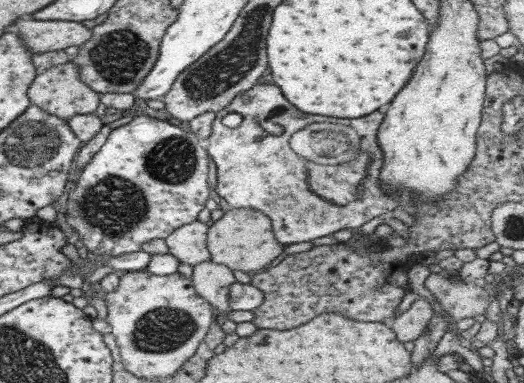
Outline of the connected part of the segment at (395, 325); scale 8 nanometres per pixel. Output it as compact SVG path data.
M417 297L408 309L390 320L390 329L395 333L399 343L413 343L416 337L420 337L426 331L426 325L433 315L426 299Z

